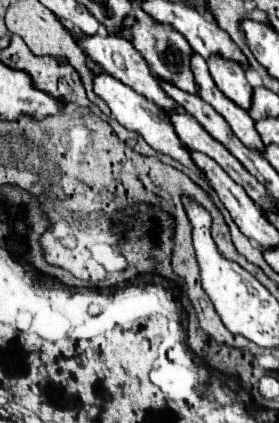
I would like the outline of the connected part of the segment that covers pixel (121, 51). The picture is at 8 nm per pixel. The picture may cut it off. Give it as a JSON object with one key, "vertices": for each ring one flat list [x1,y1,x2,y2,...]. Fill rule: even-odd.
{"vertices":[[95,34,95,36,85,36,85,38,79,38,79,36,73,36,77,40,77,44,89,54,89,58,93,62,97,62,107,74,115,76,117,80,121,80,123,84,127,84,129,88,133,88,135,92,143,94,145,98,153,100,157,106,161,106,163,110,171,110,171,112,177,112,177,114,185,114,185,108,181,108,171,96,165,96,165,92,161,92,161,86,157,84,157,80,151,76,147,64,145,64,145,58,133,48,133,44,121,36,107,36,107,34]]}

